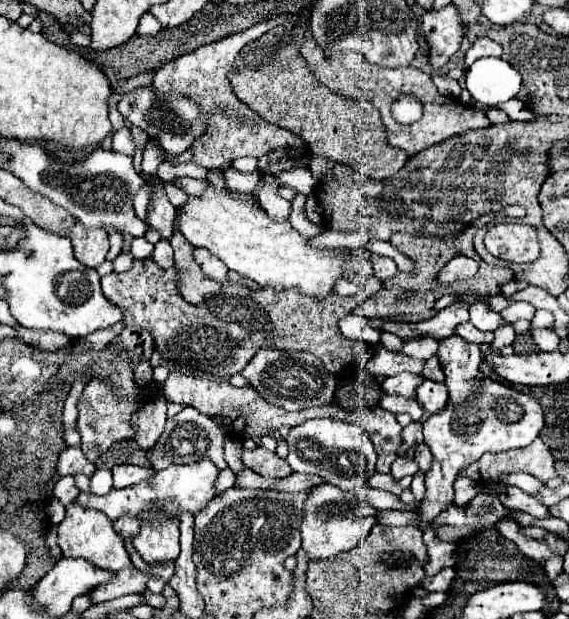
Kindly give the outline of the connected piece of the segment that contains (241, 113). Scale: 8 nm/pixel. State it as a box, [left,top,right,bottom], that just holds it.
[154,38,306,168]

